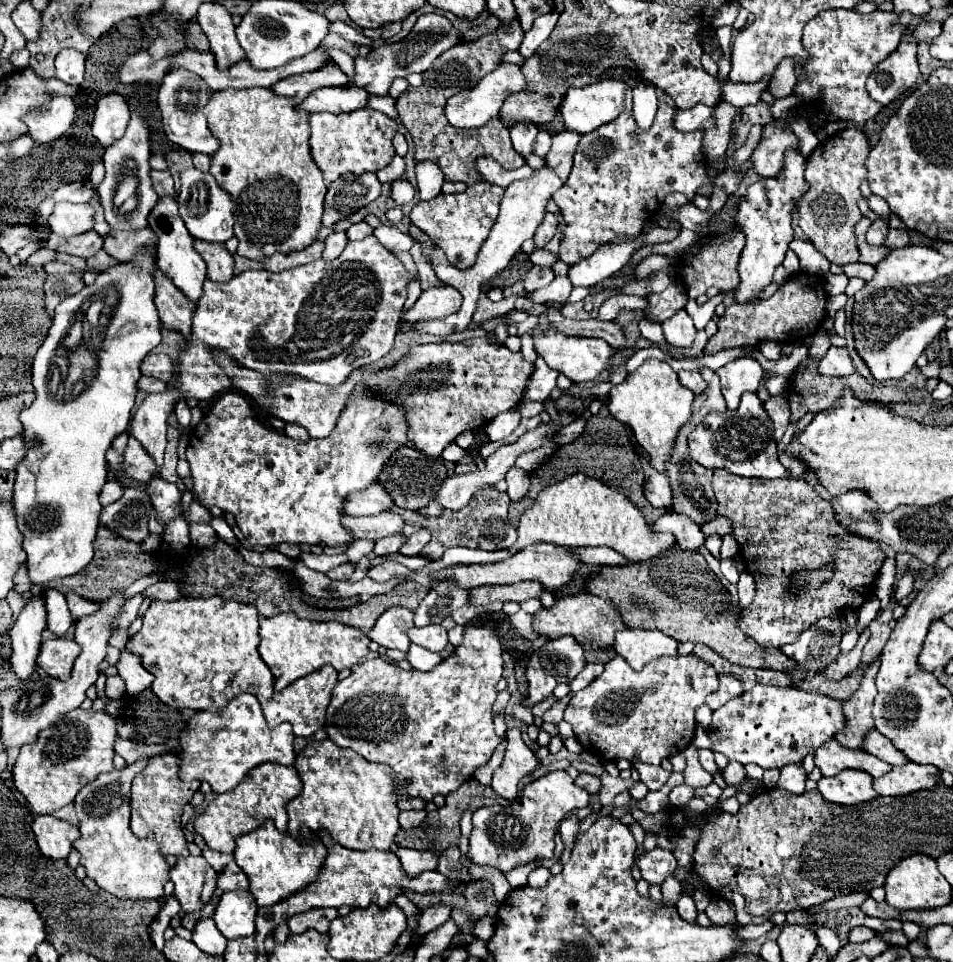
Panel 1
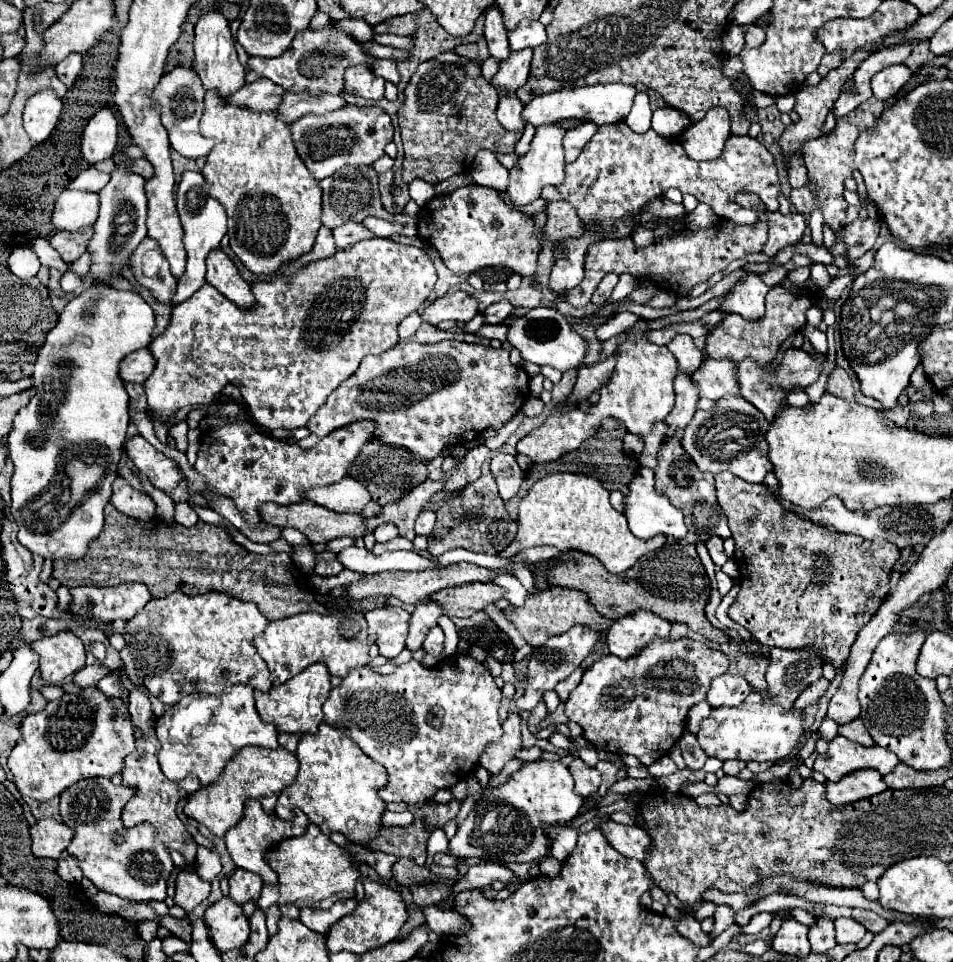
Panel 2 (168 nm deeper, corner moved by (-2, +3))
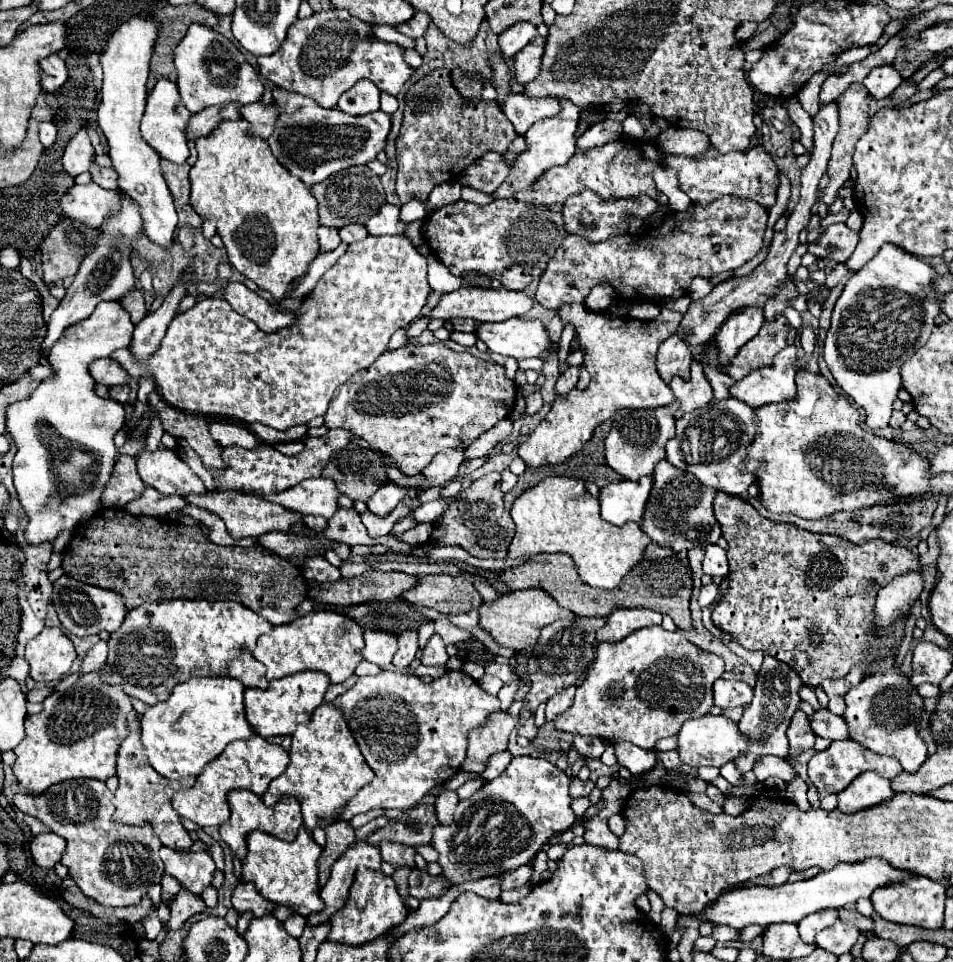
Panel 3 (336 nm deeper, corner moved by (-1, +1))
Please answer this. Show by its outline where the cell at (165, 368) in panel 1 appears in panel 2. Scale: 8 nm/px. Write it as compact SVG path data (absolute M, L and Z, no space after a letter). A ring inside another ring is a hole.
M147 348L131 352L129 356L125 356L125 360L121 360L121 380L143 384L153 372L153 366L155 366L155 360L147 352Z

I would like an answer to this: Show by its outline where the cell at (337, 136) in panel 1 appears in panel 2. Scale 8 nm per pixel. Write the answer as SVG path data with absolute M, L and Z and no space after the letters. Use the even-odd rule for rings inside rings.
M345 106L327 114L305 114L301 120L291 124L293 144L297 154L301 154L303 164L309 168L313 178L323 180L337 172L339 168L353 164L373 164L381 158L385 146L393 140L393 124L387 112L377 106Z

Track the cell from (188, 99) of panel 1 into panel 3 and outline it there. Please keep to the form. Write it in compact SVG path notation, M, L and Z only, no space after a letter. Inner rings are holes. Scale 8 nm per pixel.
M160 78L156 82L156 86L152 88L152 92L148 94L148 104L146 104L146 112L142 118L142 136L144 140L148 140L148 144L158 150L158 154L170 162L186 162L190 156L190 146L188 146L188 120L190 120L190 112L184 106L180 94L178 94L178 86L176 82L168 80L168 78Z

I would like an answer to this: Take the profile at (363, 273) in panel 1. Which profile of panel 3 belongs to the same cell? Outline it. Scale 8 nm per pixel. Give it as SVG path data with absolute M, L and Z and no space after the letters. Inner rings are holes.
M368 236L364 242L356 242L356 244L350 244L346 254L322 276L322 280L316 284L316 288L302 300L300 308L294 312L296 314L296 322L284 330L276 330L276 332L262 332L256 324L252 324L248 318L240 316L238 312L232 310L232 306L222 300L222 298L214 298L214 296L208 296L200 302L196 302L196 306L192 306L190 310L178 314L170 326L168 326L168 332L160 344L160 348L146 360L138 360L130 348L124 348L124 350L116 350L116 354L112 354L110 358L114 358L116 362L120 362L128 374L140 382L142 378L152 378L154 384L156 384L156 390L160 394L160 398L164 402L168 402L170 406L174 408L190 408L190 412L194 414L204 414L204 416L220 416L220 418L236 418L236 420L242 420L242 422L260 422L264 426L270 426L274 430L288 430L292 426L298 426L298 424L308 424L312 418L316 416L324 416L326 410L328 410L328 404L330 404L330 398L334 394L334 390L338 386L342 386L350 376L354 376L358 370L362 368L368 368L380 354L384 354L388 350L388 342L392 338L392 334L398 330L398 328L404 328L404 326L410 326L416 318L420 318L422 314L422 308L426 304L426 298L430 294L430 286L428 286L428 278L426 278L426 272L428 272L428 264L426 264L426 258L420 256L416 252L416 248L412 246L412 242L406 238L406 236Z

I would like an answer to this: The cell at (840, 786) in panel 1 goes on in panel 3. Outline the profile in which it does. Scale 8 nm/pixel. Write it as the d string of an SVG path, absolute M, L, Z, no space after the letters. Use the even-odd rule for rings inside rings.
M866 771L860 774L860 778L854 778L848 788L838 792L838 810L850 814L880 804L892 796L894 790L890 788L890 780L880 778L875 772Z

